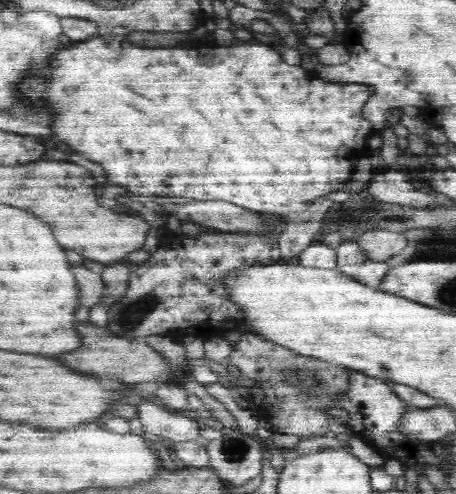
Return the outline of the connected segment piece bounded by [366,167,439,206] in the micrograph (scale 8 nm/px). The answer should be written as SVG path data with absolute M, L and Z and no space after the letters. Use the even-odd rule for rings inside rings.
M382 167L374 171L367 184L366 194L382 202L422 206L436 204L439 199L412 188L410 180L406 180L406 176L396 167Z

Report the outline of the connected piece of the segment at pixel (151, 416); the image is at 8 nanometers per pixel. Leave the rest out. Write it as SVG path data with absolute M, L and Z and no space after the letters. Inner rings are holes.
M148 402L134 404L134 412L138 420L150 434L156 434L172 441L198 440L203 443L206 439L200 427L185 414L171 413L158 405Z

